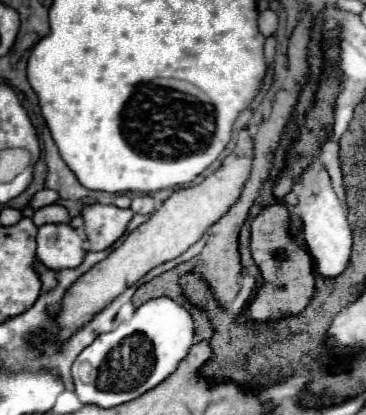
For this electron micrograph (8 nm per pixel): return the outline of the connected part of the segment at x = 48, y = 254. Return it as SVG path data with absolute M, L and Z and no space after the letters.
M42 225L36 236L36 255L52 271L78 267L86 255L84 241L70 225Z

